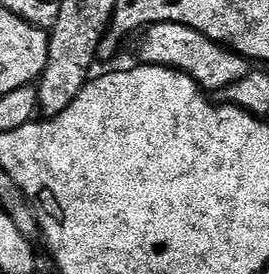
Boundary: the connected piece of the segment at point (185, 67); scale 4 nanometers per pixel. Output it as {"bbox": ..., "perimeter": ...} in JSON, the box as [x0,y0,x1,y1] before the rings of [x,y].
{"bbox":[138,22,252,92],"perimeter":[[[158,22],[155,26],[149,27],[142,36],[138,54],[142,57],[139,59],[145,65],[167,66],[169,70],[178,70],[182,74],[187,74],[192,80],[196,80],[196,84],[206,92],[215,92],[226,88],[228,84],[235,84],[252,71],[251,63],[241,54],[227,50],[217,42],[208,40],[208,36],[204,36],[184,24]]]}

